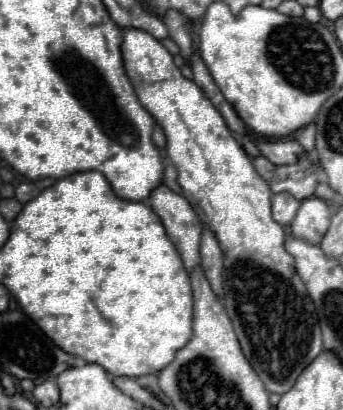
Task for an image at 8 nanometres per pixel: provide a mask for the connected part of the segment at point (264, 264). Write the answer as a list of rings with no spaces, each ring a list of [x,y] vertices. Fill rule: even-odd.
[[[125,28],[123,42],[121,42],[123,66],[127,76],[133,82],[135,94],[143,108],[155,118],[155,122],[163,128],[167,138],[167,156],[177,168],[177,182],[183,188],[183,196],[195,206],[201,222],[207,222],[215,236],[219,238],[219,246],[223,250],[223,306],[231,316],[233,328],[237,332],[241,350],[245,358],[255,366],[259,378],[269,392],[285,394],[293,384],[295,378],[301,374],[303,366],[311,362],[323,350],[321,344],[321,328],[315,314],[315,306],[307,288],[303,286],[301,278],[295,272],[295,258],[283,250],[285,242],[285,228],[279,226],[271,218],[271,188],[253,168],[251,156],[243,150],[243,146],[233,138],[229,132],[223,116],[219,110],[209,102],[203,90],[193,82],[187,80],[181,70],[175,66],[173,56],[167,48],[153,38],[149,32],[141,28]]]

